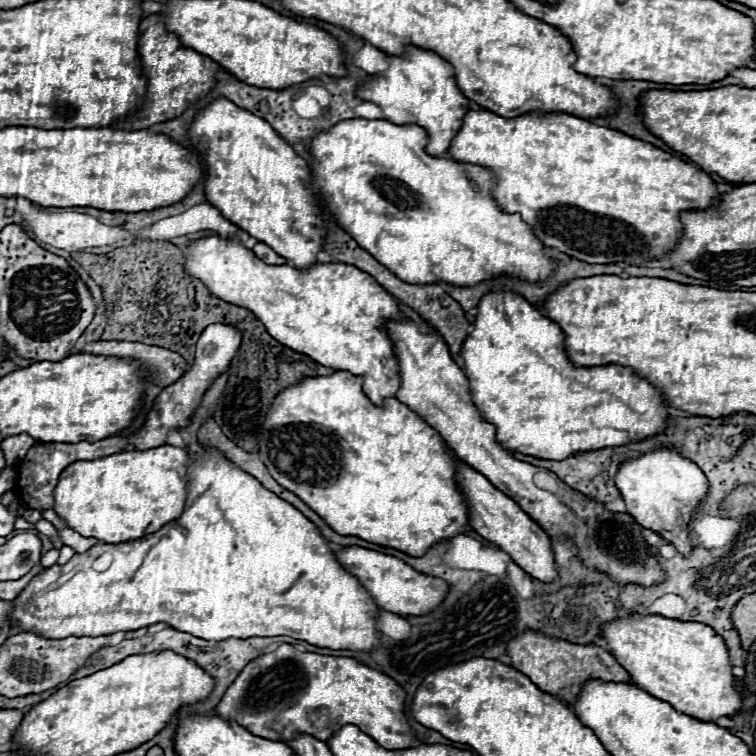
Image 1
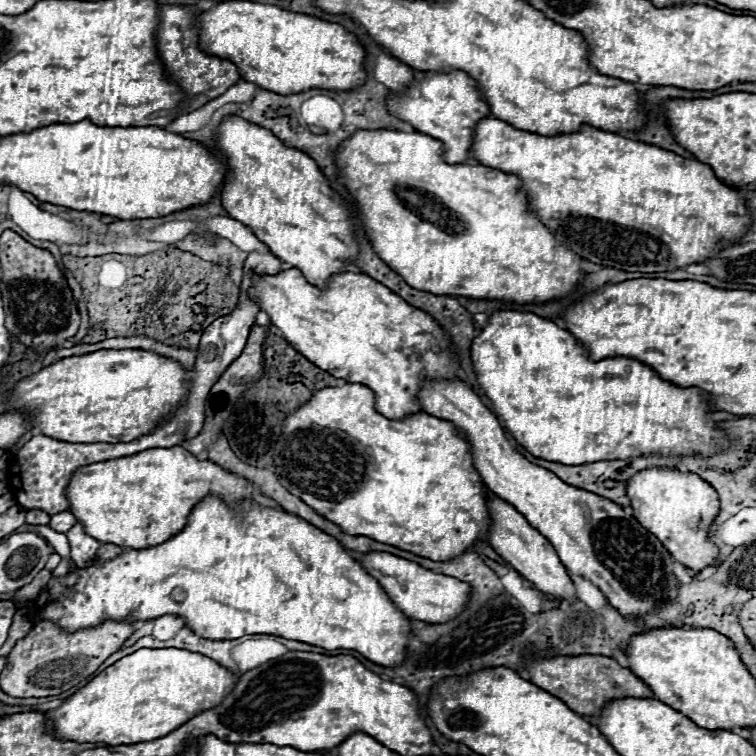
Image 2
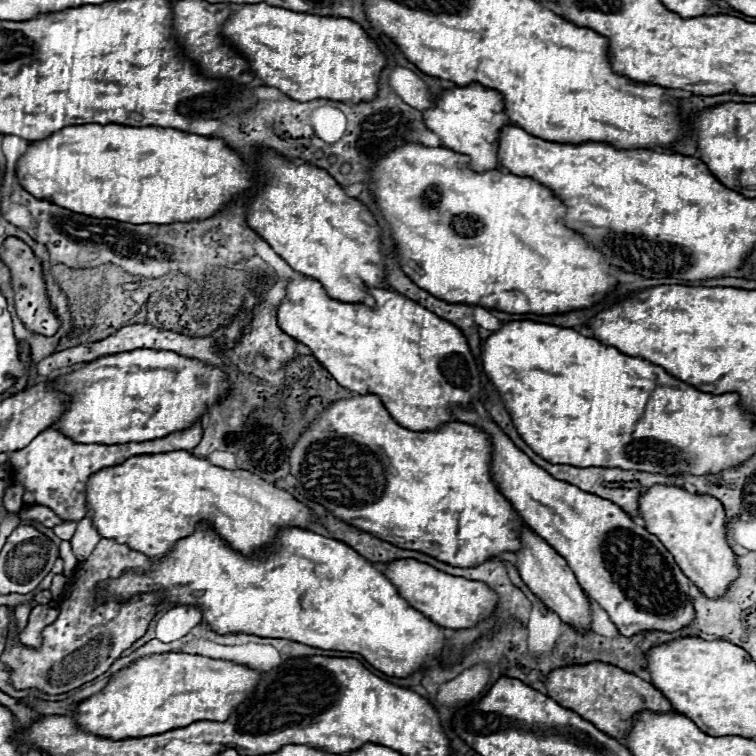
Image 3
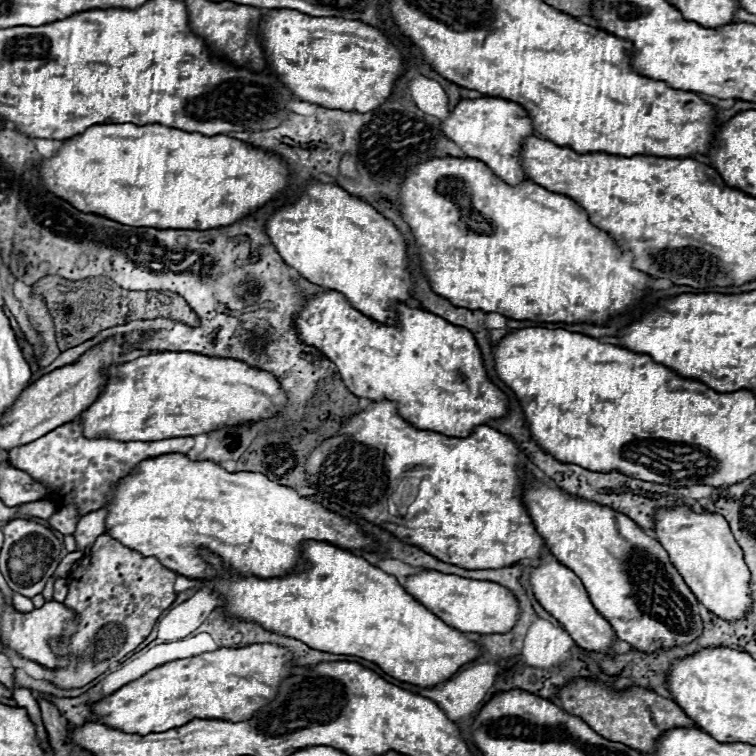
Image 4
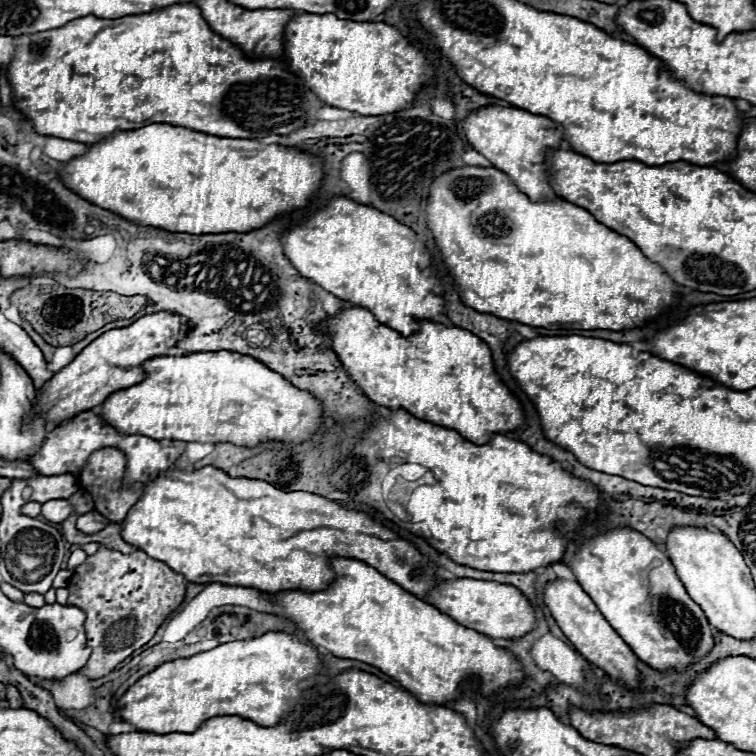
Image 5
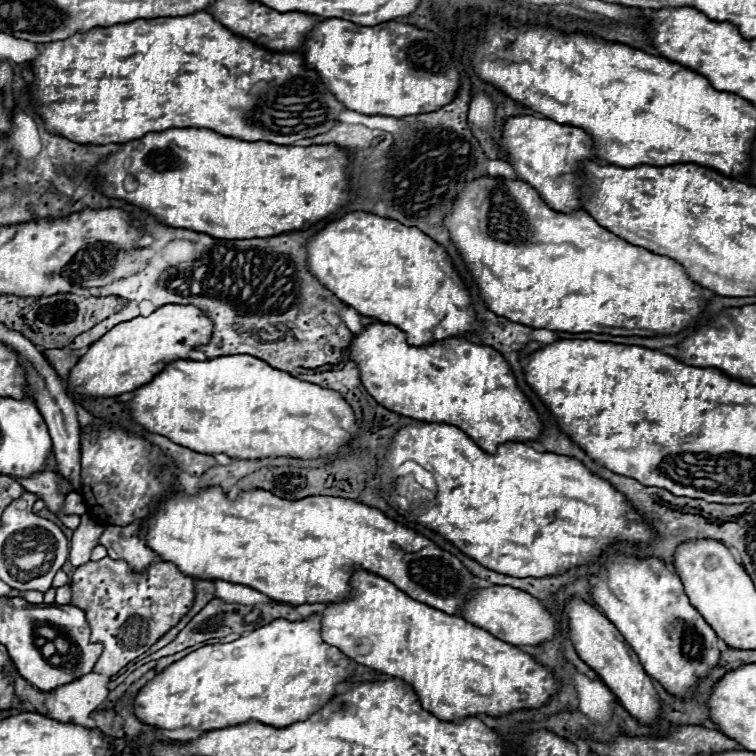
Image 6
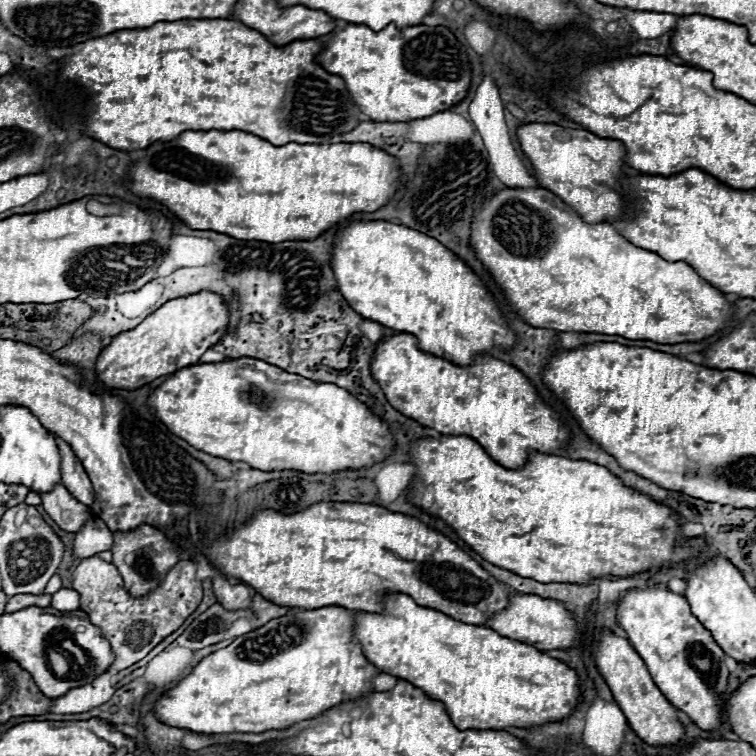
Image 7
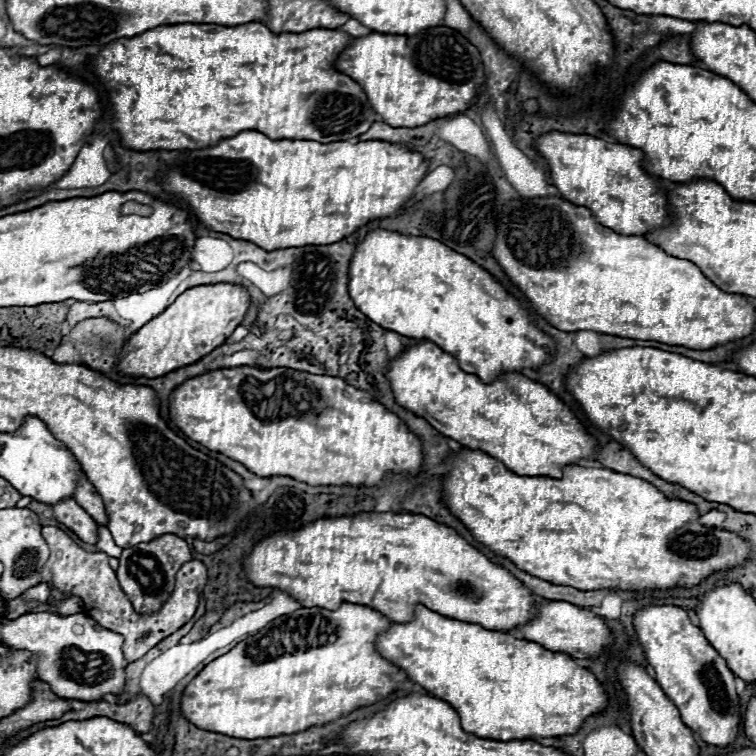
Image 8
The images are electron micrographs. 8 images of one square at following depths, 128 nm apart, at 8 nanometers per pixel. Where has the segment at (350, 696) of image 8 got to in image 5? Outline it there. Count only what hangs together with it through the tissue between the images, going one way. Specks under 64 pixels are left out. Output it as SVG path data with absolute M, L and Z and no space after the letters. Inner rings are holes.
M268 632L252 640L234 640L220 644L208 652L166 662L142 676L126 694L118 700L120 718L132 724L138 730L154 734L172 734L172 732L194 732L202 722L212 716L240 716L252 720L260 726L274 726L282 716L286 716L302 698L302 692L314 684L316 674L324 670L318 652L312 644L304 644L292 634Z

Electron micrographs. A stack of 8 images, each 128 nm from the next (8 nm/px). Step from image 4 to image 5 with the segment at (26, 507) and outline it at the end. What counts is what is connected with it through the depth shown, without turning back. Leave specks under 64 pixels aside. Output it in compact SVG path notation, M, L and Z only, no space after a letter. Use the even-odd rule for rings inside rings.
M48 500L42 504L42 516L50 522L62 522L72 514L72 506L68 500Z

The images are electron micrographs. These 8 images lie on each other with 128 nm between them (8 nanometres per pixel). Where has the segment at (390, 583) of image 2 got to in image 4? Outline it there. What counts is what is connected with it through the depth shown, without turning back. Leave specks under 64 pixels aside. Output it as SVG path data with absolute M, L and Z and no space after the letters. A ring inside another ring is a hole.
M424 570L418 574L408 574L404 580L404 588L424 608L436 614L442 622L462 632L474 632L474 634L500 632L502 634L514 628L520 614L518 602L512 596L512 592L496 582L472 580L472 578L454 576L454 574L442 574L436 570Z

